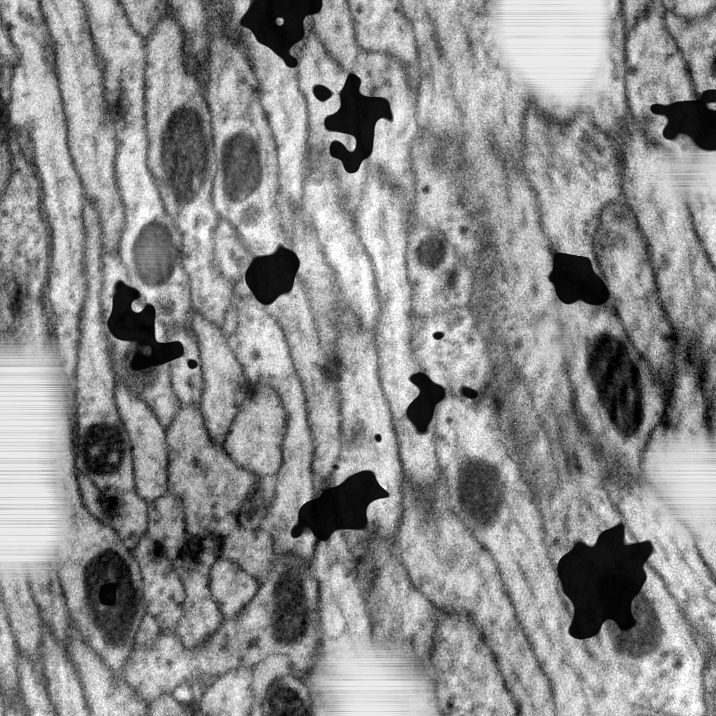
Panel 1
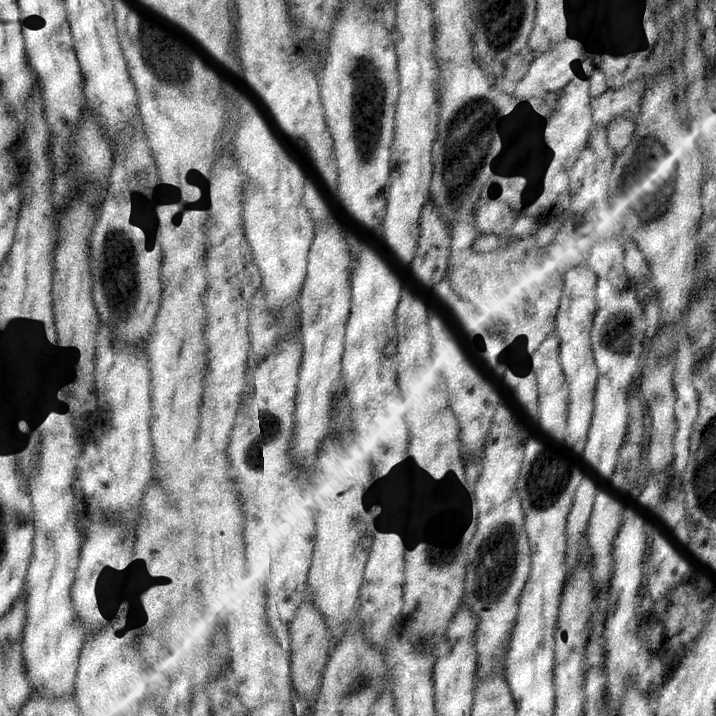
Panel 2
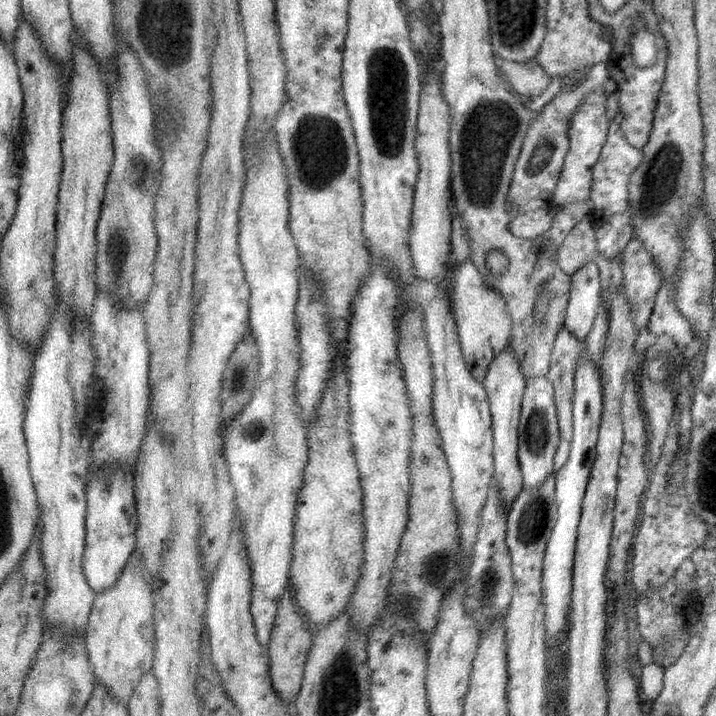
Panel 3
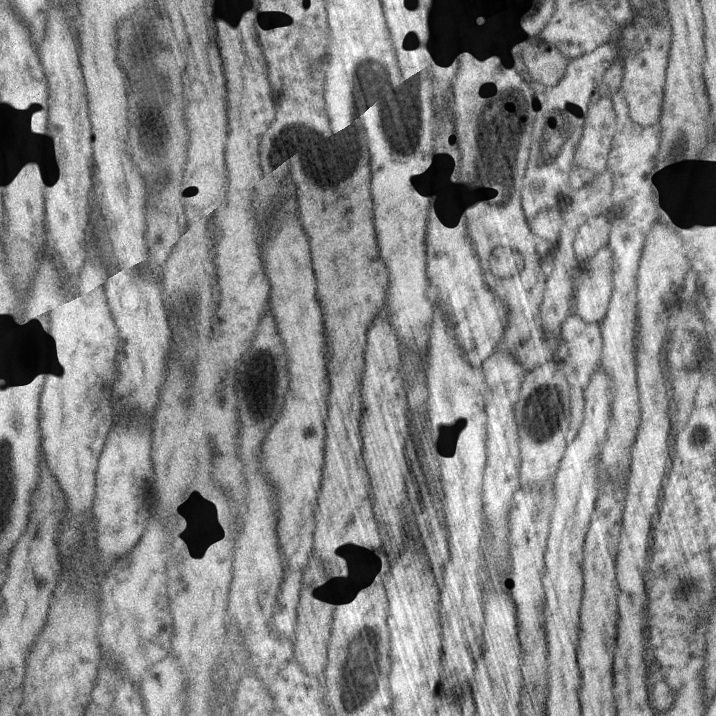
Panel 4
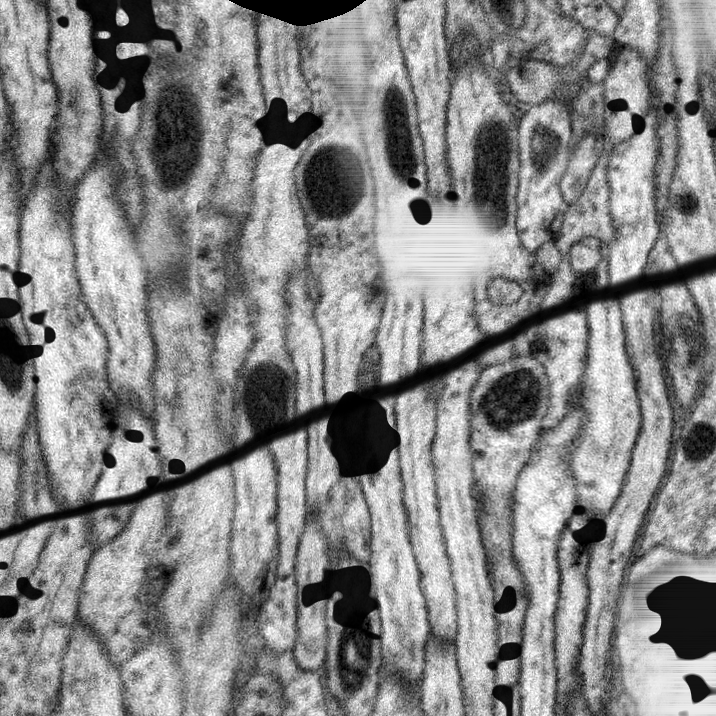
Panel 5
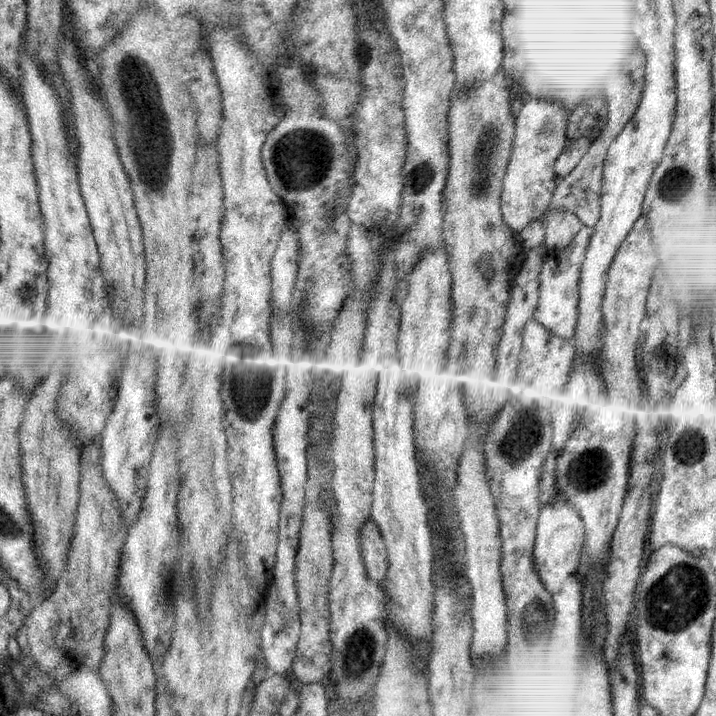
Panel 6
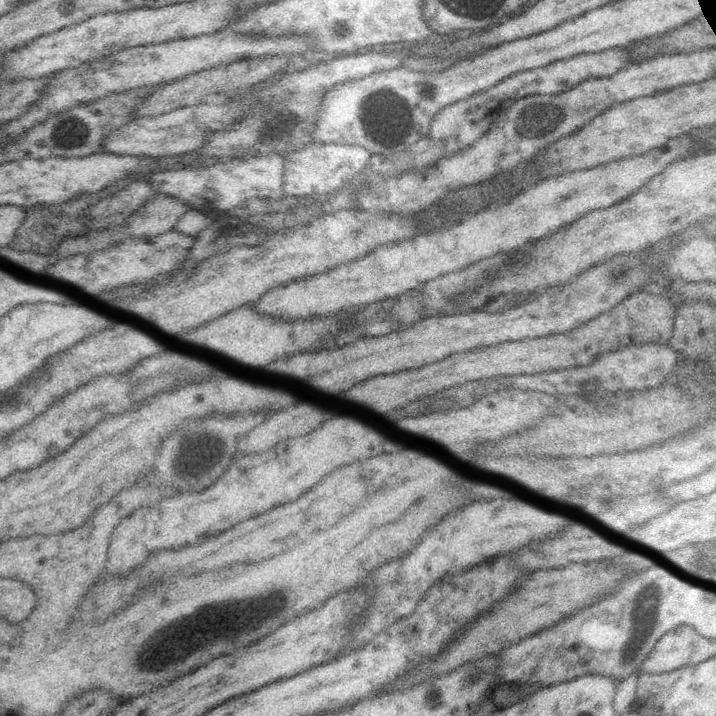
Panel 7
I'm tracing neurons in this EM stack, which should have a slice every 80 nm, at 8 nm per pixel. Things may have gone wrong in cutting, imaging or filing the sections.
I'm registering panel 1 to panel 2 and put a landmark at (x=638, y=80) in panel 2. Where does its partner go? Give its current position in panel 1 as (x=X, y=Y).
(x=145, y=699)

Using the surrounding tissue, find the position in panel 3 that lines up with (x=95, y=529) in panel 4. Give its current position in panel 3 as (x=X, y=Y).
(x=86, y=538)

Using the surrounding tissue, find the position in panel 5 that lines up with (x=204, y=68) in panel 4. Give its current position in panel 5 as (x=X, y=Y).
(x=246, y=92)

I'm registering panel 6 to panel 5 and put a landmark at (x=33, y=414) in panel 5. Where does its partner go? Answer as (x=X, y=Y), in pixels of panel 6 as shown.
(x=46, y=393)

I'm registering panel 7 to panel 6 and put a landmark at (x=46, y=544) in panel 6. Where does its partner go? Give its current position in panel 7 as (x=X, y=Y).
(x=651, y=574)

